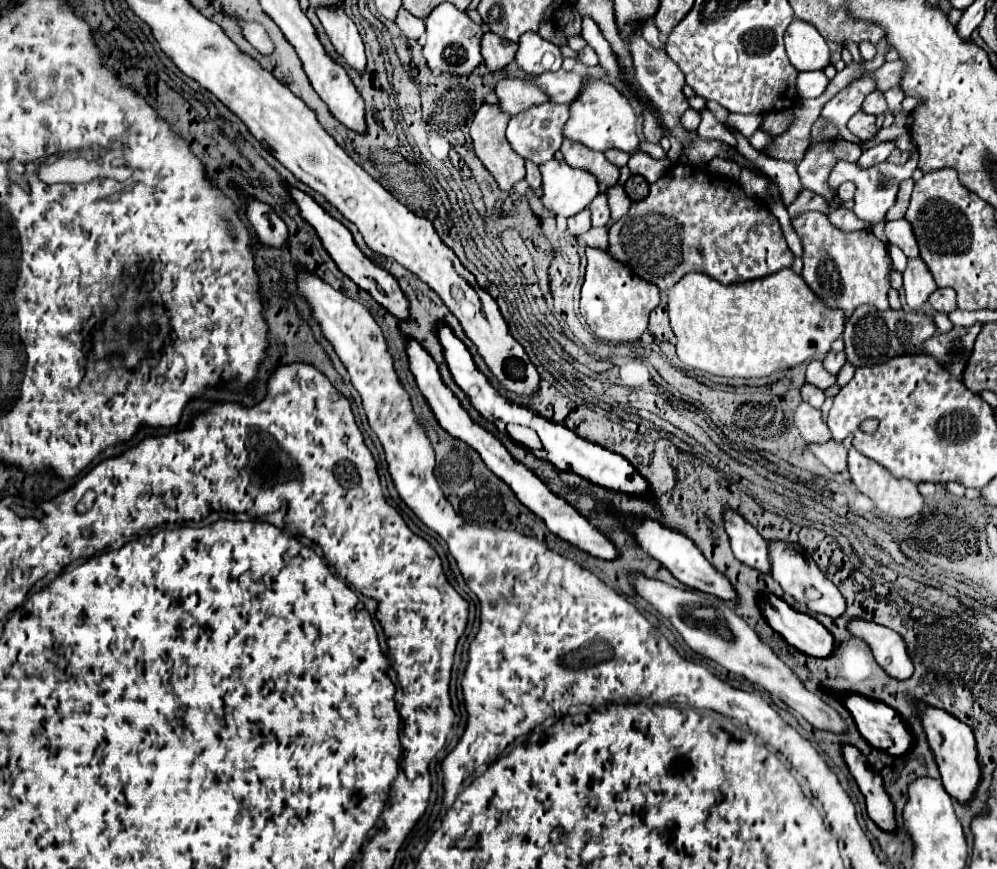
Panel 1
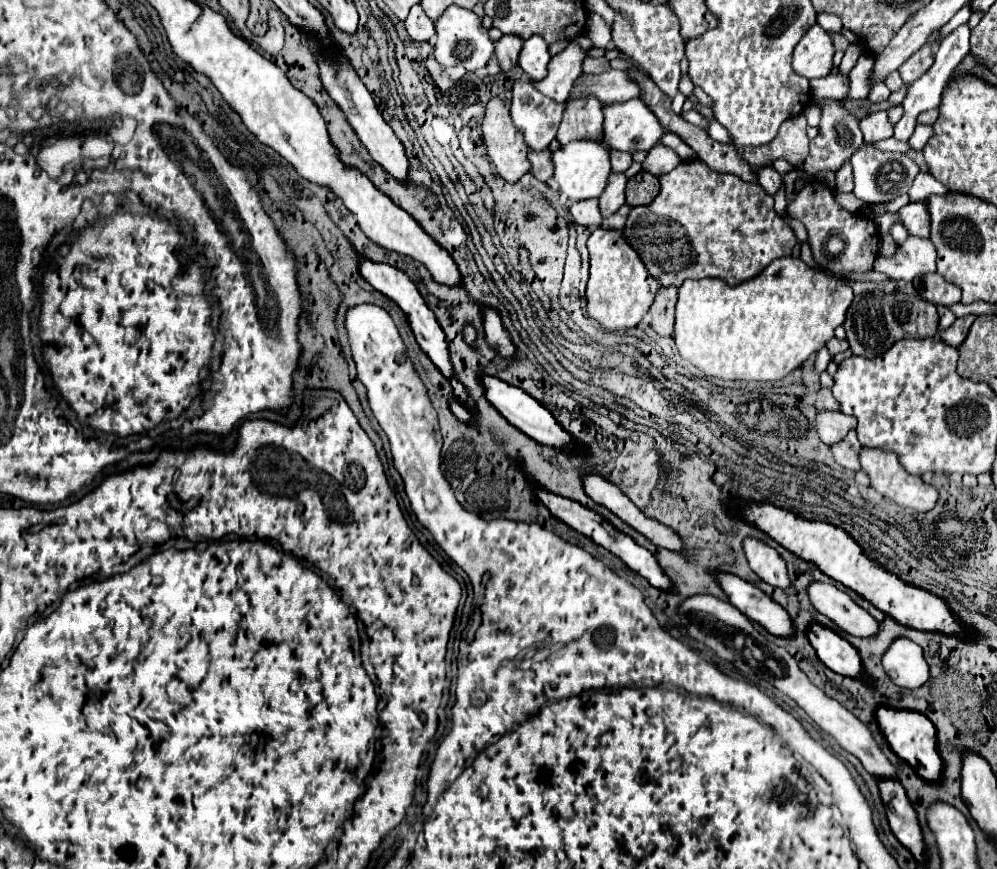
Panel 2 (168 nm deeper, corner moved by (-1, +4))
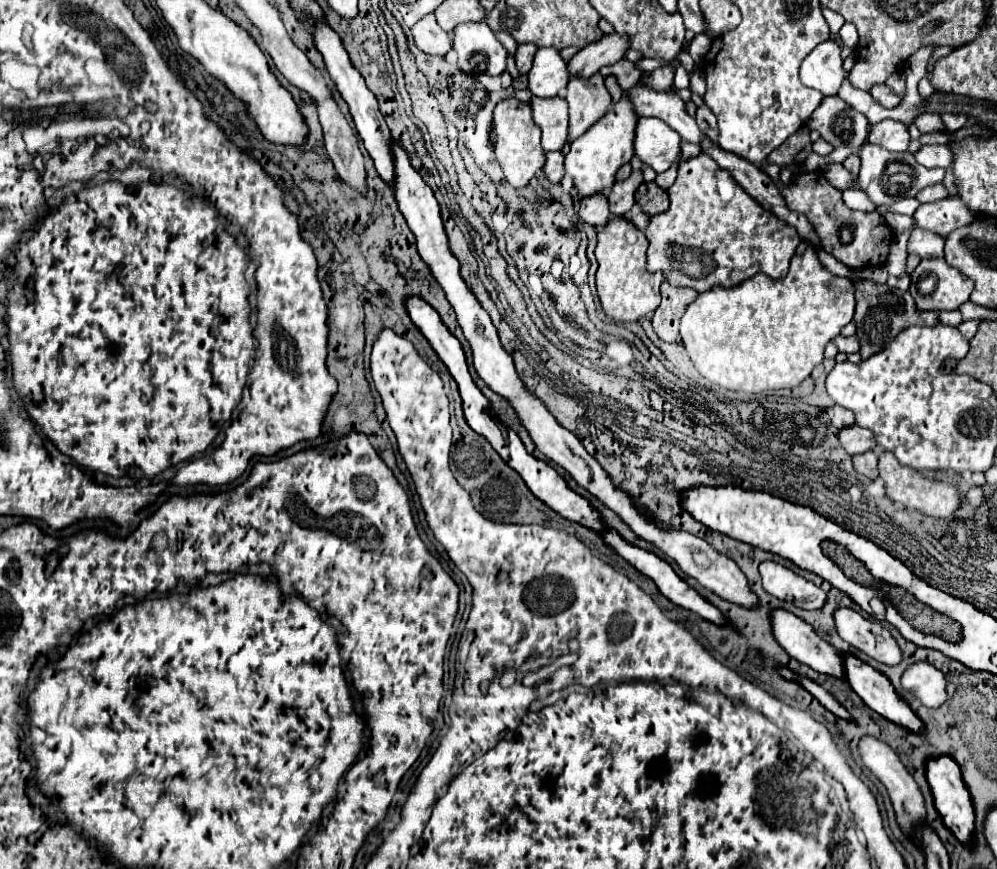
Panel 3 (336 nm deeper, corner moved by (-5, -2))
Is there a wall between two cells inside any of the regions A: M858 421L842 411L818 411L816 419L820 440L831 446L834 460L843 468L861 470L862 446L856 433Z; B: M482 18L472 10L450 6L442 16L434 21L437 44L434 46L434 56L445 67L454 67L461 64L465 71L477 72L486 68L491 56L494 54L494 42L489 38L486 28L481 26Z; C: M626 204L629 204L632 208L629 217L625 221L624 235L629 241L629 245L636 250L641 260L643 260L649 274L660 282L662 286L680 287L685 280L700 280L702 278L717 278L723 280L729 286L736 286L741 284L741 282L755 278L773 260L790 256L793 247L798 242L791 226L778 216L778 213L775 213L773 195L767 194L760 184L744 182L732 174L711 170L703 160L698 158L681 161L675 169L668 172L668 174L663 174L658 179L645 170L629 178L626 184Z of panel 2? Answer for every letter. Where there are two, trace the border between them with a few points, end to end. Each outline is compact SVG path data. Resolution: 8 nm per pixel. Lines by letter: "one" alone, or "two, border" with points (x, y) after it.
A: two, border (855, 431), (852, 429), (845, 437), (830, 445)
B: one
C: two, border (658, 178), (659, 190), (654, 198), (648, 204), (632, 207)

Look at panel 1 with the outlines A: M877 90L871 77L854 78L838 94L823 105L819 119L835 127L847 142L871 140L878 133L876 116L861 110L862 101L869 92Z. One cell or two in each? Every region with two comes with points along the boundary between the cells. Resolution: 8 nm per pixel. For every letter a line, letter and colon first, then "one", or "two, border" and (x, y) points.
A: two, border (860, 110), (858, 109), (846, 122), (847, 129), (859, 141)

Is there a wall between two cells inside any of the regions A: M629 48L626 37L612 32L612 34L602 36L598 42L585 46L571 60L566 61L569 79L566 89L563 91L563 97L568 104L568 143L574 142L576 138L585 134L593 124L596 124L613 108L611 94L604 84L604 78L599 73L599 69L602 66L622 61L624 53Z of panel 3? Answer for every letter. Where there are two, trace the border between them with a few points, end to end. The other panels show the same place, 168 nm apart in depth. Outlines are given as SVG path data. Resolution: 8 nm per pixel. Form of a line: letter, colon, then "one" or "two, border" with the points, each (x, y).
A: two, border (598, 72), (596, 71), (587, 77), (576, 75), (569, 79)

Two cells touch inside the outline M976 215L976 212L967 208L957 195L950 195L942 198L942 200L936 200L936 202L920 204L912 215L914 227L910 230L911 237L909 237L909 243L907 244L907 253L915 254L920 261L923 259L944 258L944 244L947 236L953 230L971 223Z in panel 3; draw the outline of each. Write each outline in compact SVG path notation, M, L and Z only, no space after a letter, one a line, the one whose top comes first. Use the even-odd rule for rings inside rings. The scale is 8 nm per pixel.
M950 195L936 202L920 204L912 217L914 227L934 232L947 239L953 230L971 223L976 215L957 195Z
M913 227L907 244L907 253L915 254L920 261L923 259L944 258L945 239L939 234Z

